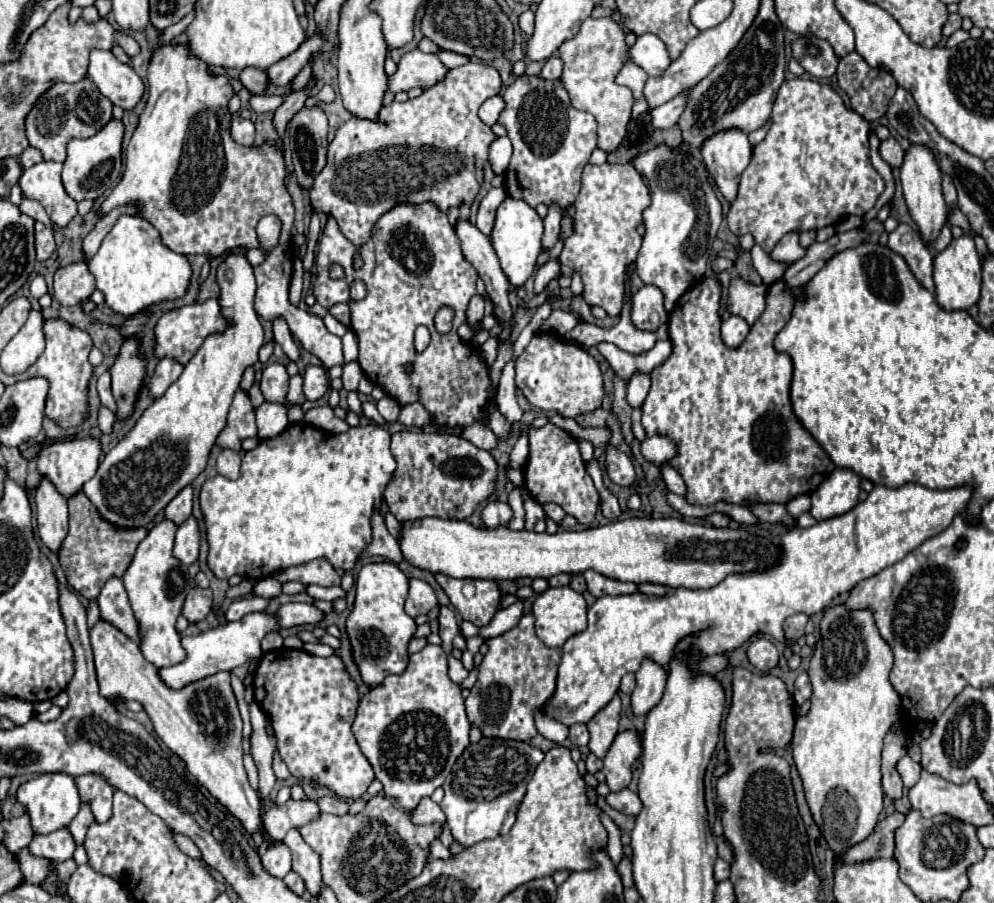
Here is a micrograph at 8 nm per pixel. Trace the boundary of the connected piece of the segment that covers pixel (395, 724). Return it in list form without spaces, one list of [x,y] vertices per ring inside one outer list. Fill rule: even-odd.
[[[428,644],[418,654],[410,656],[404,674],[388,676],[382,686],[372,688],[360,700],[352,732],[362,754],[372,764],[376,778],[384,784],[384,794],[392,798],[398,806],[402,806],[404,810],[412,810],[418,806],[422,798],[432,796],[432,792],[444,784],[456,758],[470,744],[468,740],[470,722],[466,718],[464,700],[460,694],[460,686],[448,678],[448,660],[442,646]]]

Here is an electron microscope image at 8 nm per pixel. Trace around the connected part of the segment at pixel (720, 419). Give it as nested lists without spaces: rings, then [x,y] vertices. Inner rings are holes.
[[[706,276],[700,282],[696,282],[692,288],[688,288],[680,300],[676,302],[674,310],[668,314],[668,338],[672,342],[672,352],[668,356],[668,360],[660,366],[656,366],[650,374],[652,378],[652,386],[650,392],[642,404],[642,426],[646,430],[646,436],[666,436],[676,444],[676,456],[668,460],[668,466],[672,466],[684,480],[686,484],[686,500],[694,506],[712,506],[716,502],[728,502],[728,504],[738,504],[738,506],[746,506],[746,504],[768,504],[768,502],[776,502],[776,504],[788,504],[792,498],[800,496],[800,494],[812,494],[820,482],[824,482],[824,478],[828,478],[828,474],[836,468],[834,462],[830,460],[830,456],[822,450],[822,446],[812,438],[812,434],[800,424],[800,420],[796,418],[794,410],[792,410],[792,402],[790,402],[790,382],[792,382],[792,358],[788,354],[776,352],[772,342],[776,338],[776,334],[784,328],[784,324],[788,322],[788,318],[792,316],[794,310],[794,302],[798,302],[800,298],[804,298],[804,286],[798,286],[796,290],[784,290],[784,282],[776,280],[774,284],[768,286],[768,294],[766,294],[766,308],[764,314],[754,322],[754,326],[750,328],[750,334],[746,336],[746,340],[738,346],[738,348],[728,348],[722,338],[720,338],[720,296],[722,296],[722,284],[716,276]]]

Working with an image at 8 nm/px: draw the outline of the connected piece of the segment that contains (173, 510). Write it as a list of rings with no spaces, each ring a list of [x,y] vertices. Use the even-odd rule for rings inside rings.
[[[186,486],[178,492],[178,496],[164,508],[164,516],[172,520],[176,526],[180,526],[192,512],[192,486]]]

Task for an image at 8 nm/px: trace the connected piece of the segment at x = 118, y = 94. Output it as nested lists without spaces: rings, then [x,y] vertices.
[[[92,50],[88,78],[98,86],[98,90],[116,106],[132,110],[142,94],[144,84],[132,66],[122,64],[110,50]]]

